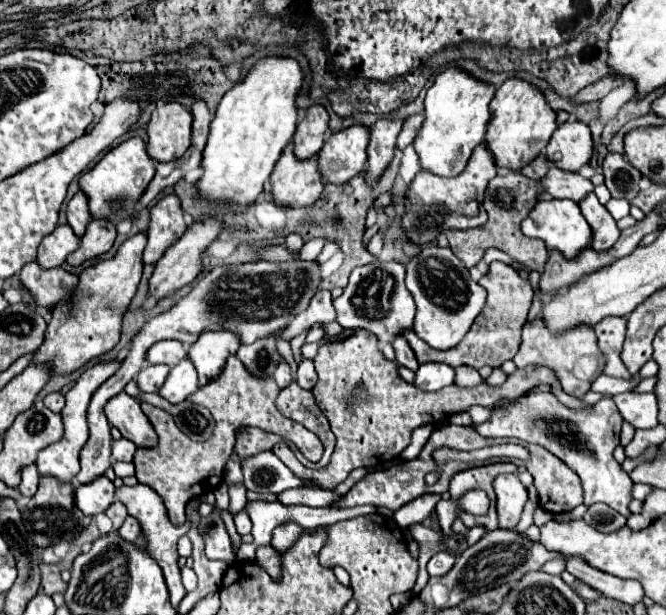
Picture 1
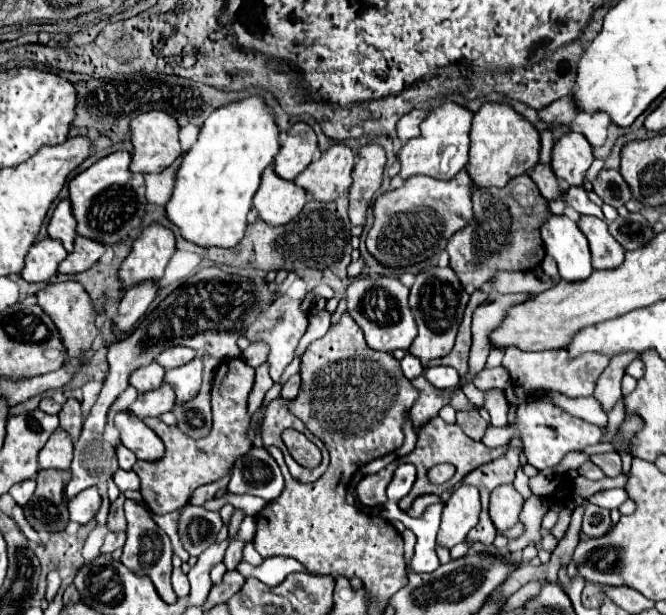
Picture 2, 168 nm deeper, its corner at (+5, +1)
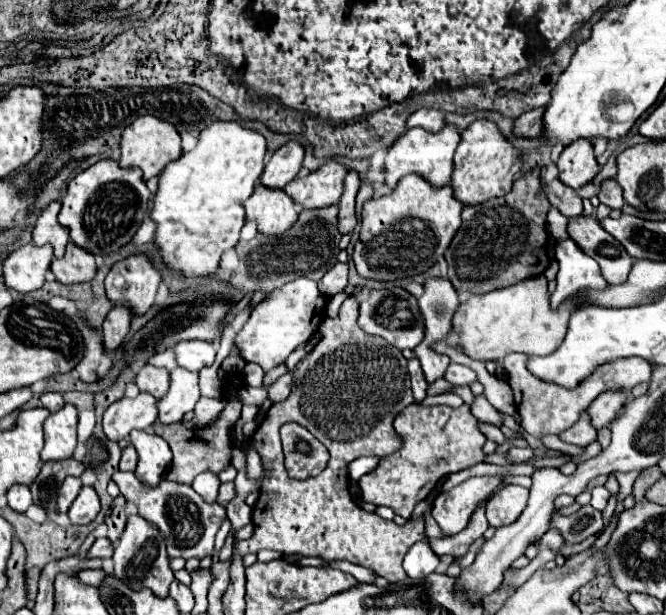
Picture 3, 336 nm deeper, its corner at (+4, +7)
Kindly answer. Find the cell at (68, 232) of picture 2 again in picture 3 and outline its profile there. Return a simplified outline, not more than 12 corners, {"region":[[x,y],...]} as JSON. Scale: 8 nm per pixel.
{"region":[[53,201],[37,217],[35,245],[65,253],[69,231],[57,223],[61,203]]}

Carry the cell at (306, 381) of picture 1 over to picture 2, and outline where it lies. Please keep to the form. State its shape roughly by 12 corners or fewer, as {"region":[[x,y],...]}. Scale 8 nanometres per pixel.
{"region":[[300,375],[284,383],[280,395],[284,399],[294,399],[300,393]]}

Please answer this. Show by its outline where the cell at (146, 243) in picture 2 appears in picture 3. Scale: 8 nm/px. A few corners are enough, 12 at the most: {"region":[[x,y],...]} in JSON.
{"region":[[131,255],[105,277],[107,299],[145,315],[161,275]]}

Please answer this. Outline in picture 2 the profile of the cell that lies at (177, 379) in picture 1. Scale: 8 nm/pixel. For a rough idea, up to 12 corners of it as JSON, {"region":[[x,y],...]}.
{"region":[[160,389],[140,393],[128,409],[140,419],[158,417],[172,409],[176,391]]}

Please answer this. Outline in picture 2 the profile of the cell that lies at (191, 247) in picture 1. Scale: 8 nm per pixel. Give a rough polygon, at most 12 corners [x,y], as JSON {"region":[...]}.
{"region":[[134,285],[118,305],[114,323],[120,331],[146,313],[160,285]]}

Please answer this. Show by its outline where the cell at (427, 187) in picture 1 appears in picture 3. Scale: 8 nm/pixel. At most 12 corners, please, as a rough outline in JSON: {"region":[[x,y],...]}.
{"region":[[405,175],[361,209],[357,273],[425,273],[461,227],[449,185]]}

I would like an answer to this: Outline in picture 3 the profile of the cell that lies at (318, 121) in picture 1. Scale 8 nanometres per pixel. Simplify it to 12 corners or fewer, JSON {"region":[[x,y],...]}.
{"region":[[297,141],[271,155],[259,183],[283,189],[299,173]]}

